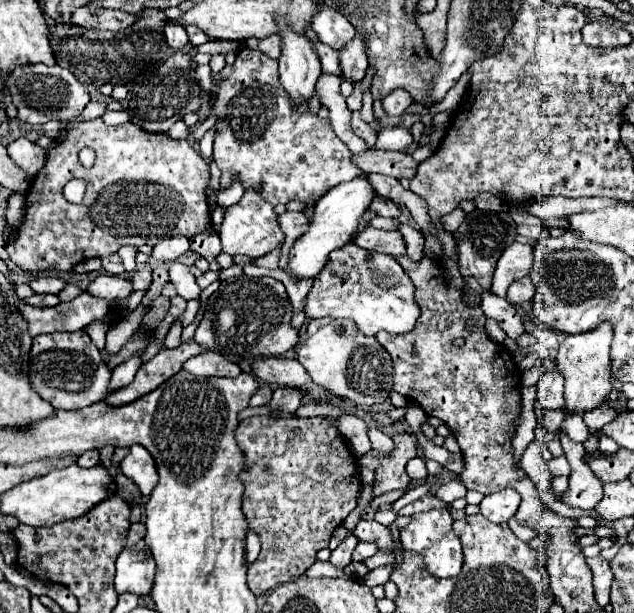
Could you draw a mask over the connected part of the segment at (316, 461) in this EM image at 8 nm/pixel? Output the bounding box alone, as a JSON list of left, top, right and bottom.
[235,417,363,597]

